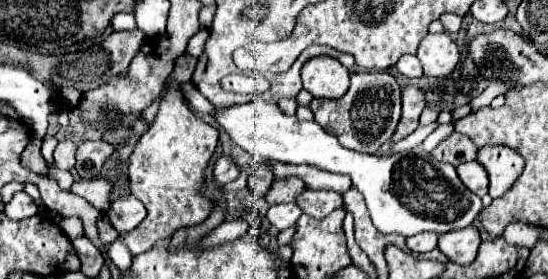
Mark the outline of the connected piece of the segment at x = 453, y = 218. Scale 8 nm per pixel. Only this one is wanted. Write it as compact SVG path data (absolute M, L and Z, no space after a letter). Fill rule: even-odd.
M254 100L228 108L214 108L214 120L230 140L250 156L282 164L312 164L334 174L348 174L352 186L364 196L374 226L382 234L412 236L420 232L450 232L466 228L480 212L480 198L468 192L452 164L436 160L420 146L392 156L370 156L342 148L336 136L328 134L314 120L286 116L278 104Z

